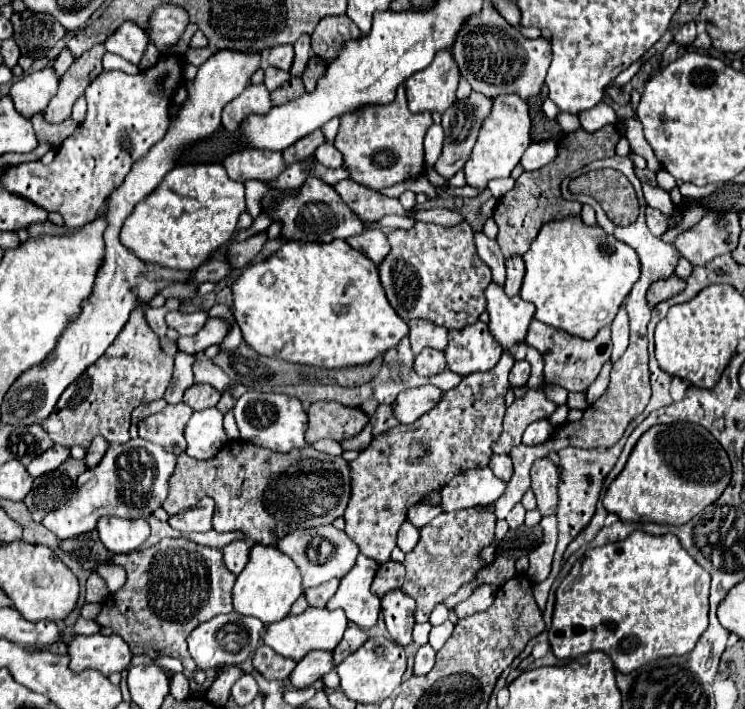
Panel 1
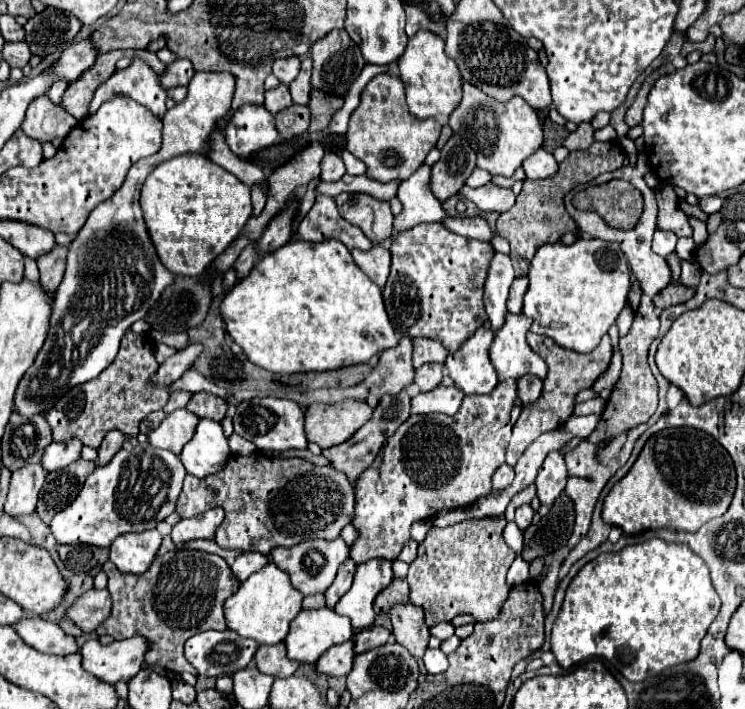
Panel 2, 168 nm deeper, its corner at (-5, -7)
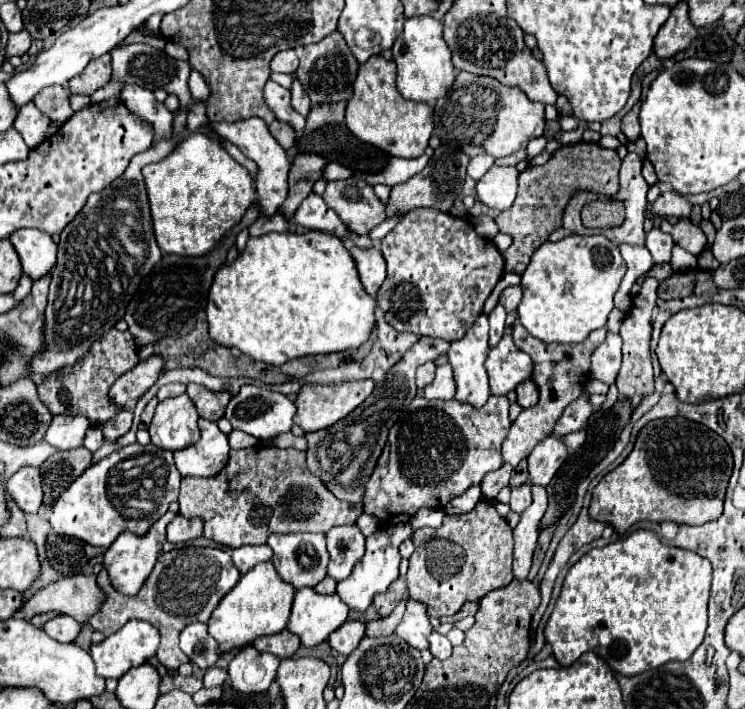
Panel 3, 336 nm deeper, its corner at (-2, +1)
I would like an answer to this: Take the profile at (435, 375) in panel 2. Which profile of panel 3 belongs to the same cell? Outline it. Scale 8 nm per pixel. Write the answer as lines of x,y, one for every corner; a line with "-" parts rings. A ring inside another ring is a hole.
432,361
424,363
418,367
416,371
416,383
418,383
418,389
424,389
428,383
434,381
434,371
436,371
436,365

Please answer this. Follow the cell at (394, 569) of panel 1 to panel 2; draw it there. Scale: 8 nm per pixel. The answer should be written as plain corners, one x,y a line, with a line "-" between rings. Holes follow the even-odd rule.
395,579
385,591
381,591
375,599
377,613
389,613
391,605
409,601
409,583
405,579

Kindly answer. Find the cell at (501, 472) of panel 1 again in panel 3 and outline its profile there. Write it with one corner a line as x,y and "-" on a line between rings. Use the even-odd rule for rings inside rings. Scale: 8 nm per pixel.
504,463
504,465
502,465
498,471
494,471
494,473
488,473
488,475
482,479
482,483
480,483
484,499
488,499
488,501
494,501
494,499
496,499
496,495
500,493
500,489
508,487
510,473
512,473
512,467
510,467
510,465
506,465
506,463

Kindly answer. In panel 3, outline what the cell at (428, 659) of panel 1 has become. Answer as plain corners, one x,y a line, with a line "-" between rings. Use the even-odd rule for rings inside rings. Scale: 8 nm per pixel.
434,631
428,637
428,641
430,641
430,651
436,659
448,659
452,655
452,643
448,641
446,635
440,635
440,633

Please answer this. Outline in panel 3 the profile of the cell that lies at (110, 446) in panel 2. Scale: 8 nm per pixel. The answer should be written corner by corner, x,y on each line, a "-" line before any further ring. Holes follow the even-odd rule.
126,409
126,411
118,413
116,417
112,417
110,421
106,421
106,425
102,425
102,431
104,431
106,441
112,441
114,443
118,437
122,437
130,429
132,417
134,417
134,411
132,409

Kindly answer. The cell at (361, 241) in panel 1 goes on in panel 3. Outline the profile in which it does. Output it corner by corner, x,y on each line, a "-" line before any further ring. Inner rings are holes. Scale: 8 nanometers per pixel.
350,247
350,255
356,261
360,283
370,297
376,297
380,285
386,279
386,263
378,249
358,249

